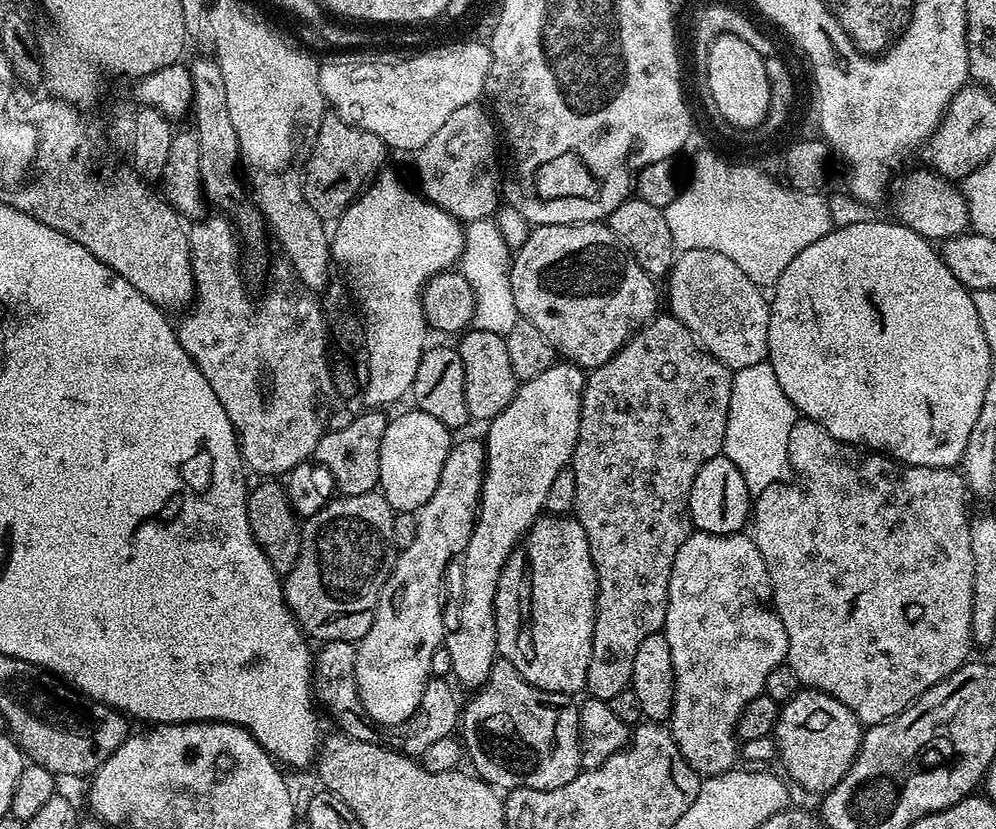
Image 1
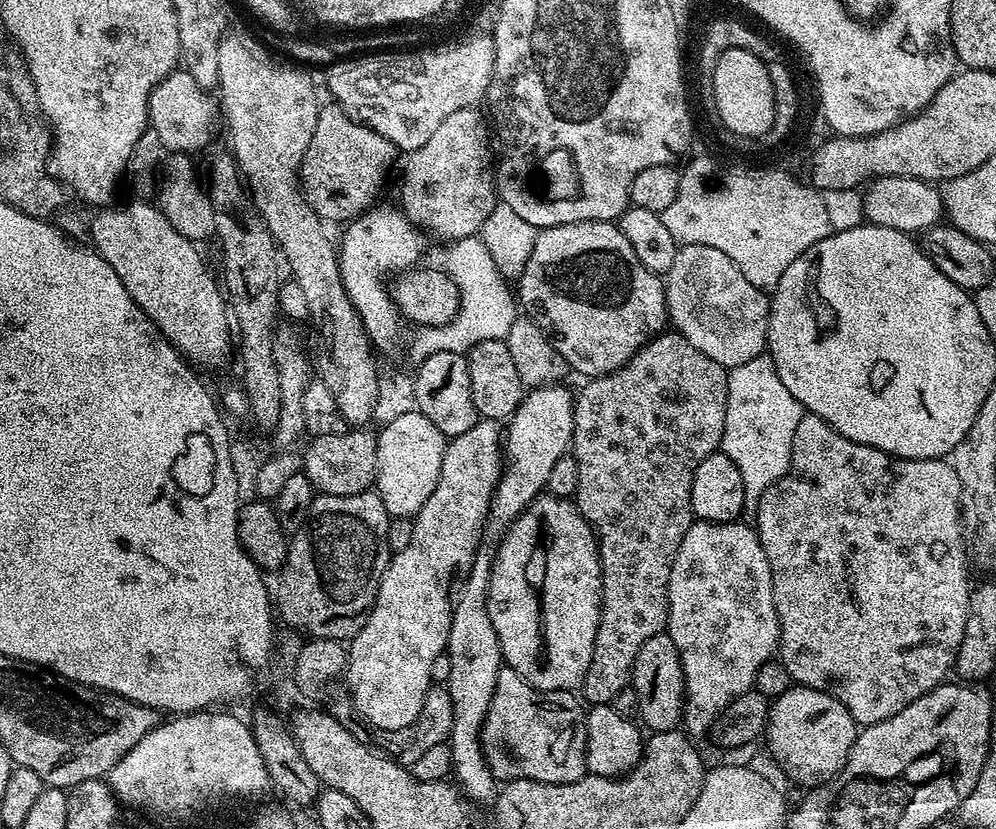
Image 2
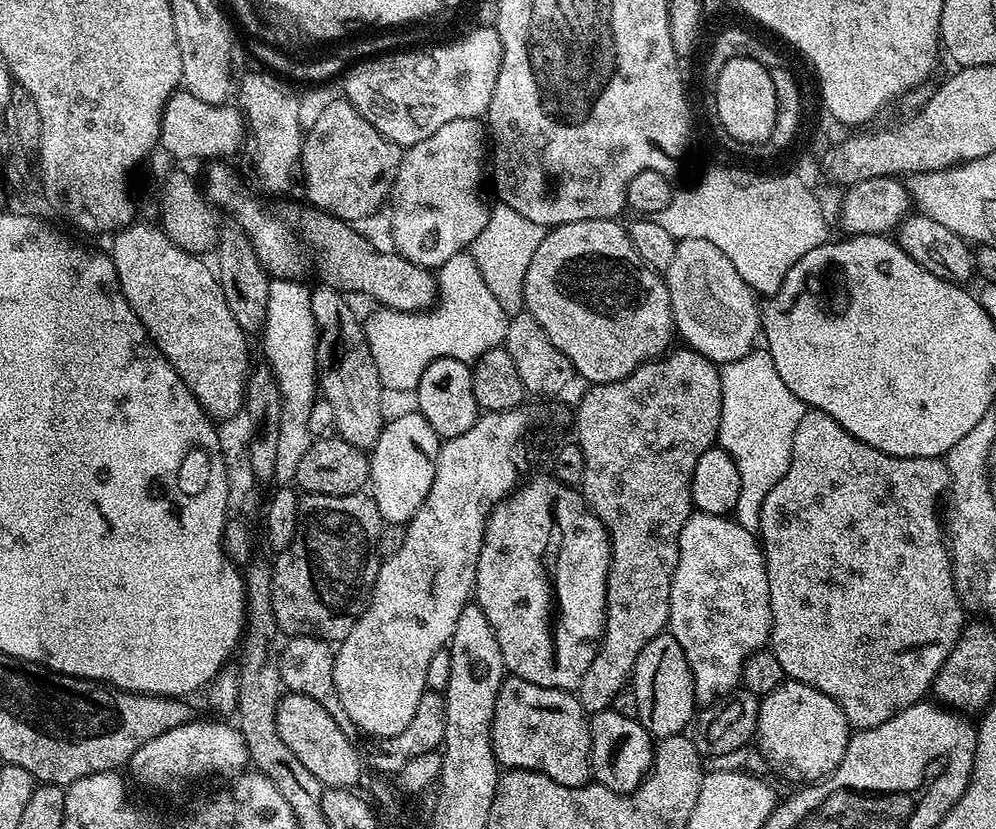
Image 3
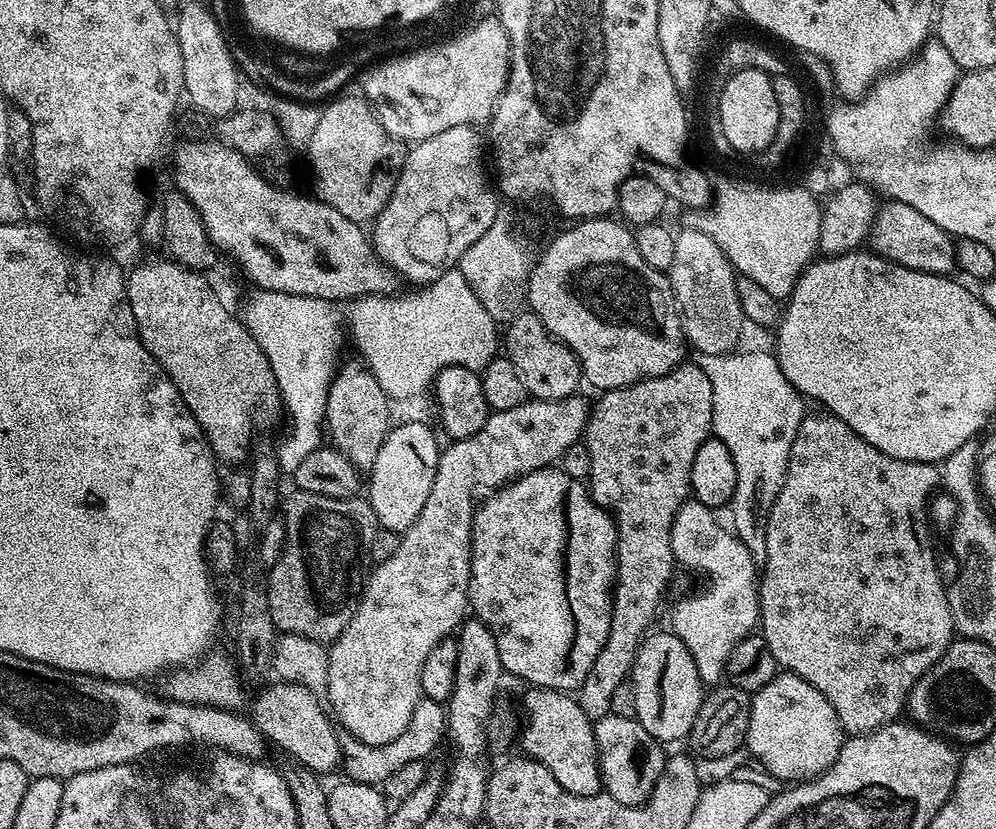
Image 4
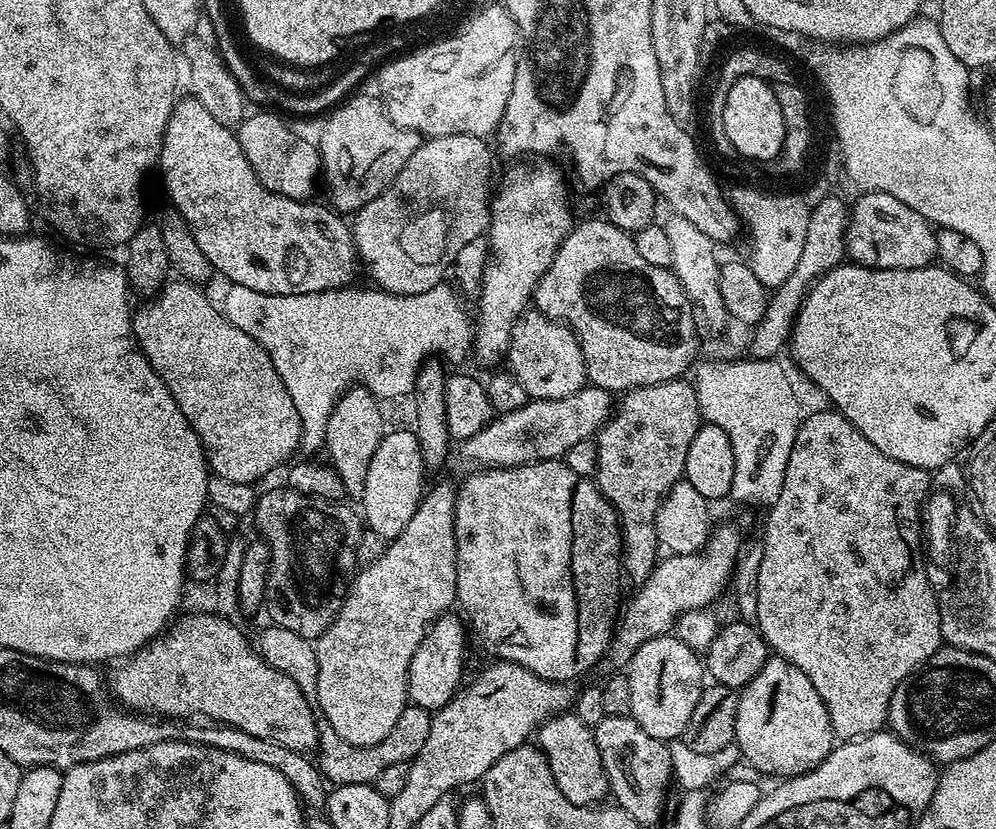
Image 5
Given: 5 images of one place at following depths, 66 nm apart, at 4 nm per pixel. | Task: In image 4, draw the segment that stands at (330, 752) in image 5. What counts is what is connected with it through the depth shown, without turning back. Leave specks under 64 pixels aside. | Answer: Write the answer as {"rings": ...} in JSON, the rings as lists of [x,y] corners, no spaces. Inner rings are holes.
{"rings":[[[421,698],[414,714],[410,718],[410,726],[394,738],[394,742],[386,742],[382,746],[370,746],[363,744],[358,738],[344,734],[340,736],[340,755],[342,757],[342,772],[349,780],[357,780],[359,784],[370,784],[373,786],[383,785],[394,770],[406,766],[406,762],[415,760],[427,761],[428,755],[435,750],[436,746],[446,734],[446,708],[441,701],[426,700]]]}

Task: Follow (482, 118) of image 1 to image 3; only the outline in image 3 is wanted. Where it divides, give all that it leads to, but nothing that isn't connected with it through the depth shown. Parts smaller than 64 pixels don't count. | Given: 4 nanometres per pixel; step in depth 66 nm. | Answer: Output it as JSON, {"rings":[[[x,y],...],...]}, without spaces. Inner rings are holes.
{"rings":[[[454,118],[454,122],[446,122],[446,126],[438,126],[430,138],[422,138],[422,142],[403,149],[400,169],[396,171],[394,199],[391,201],[391,247],[399,255],[423,268],[439,270],[450,258],[454,258],[454,254],[471,249],[472,243],[487,224],[490,209],[489,202],[484,201],[486,157],[489,152],[485,125],[477,118]]]}

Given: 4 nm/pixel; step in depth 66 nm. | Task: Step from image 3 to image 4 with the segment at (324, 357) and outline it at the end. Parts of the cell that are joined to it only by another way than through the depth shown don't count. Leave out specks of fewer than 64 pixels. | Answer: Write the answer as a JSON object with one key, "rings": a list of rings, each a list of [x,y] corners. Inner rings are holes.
{"rings":[[[353,358],[349,364],[341,363],[336,369],[328,387],[324,423],[326,432],[332,435],[331,443],[348,459],[349,465],[357,473],[371,473],[374,461],[378,459],[378,450],[388,437],[388,395],[378,386],[378,378],[369,370],[368,365]]]}

